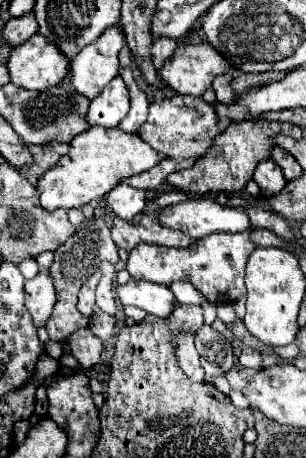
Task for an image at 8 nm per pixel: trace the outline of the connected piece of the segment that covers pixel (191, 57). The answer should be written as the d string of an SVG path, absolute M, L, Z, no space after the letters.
M210 43L178 45L174 55L158 69L160 79L180 95L200 97L216 75L230 73L230 65Z

